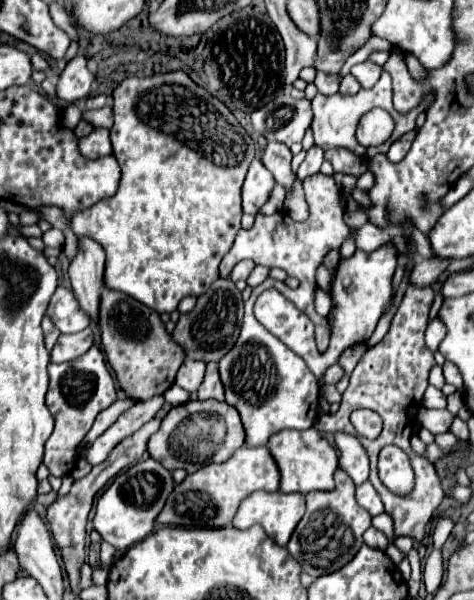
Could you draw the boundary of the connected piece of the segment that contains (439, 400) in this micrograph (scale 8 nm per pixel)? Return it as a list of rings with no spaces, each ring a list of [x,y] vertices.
[[[427,386],[425,394],[423,394],[423,406],[425,408],[447,408],[447,400],[445,400],[441,390]]]

